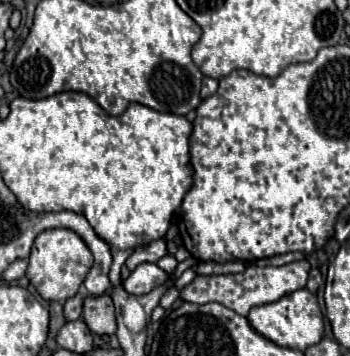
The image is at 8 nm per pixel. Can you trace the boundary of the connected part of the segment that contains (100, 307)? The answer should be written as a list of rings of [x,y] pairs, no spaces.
[[[108,294],[98,298],[84,298],[84,314],[82,320],[90,328],[92,334],[114,334],[116,332],[116,316],[114,316],[114,304]]]

